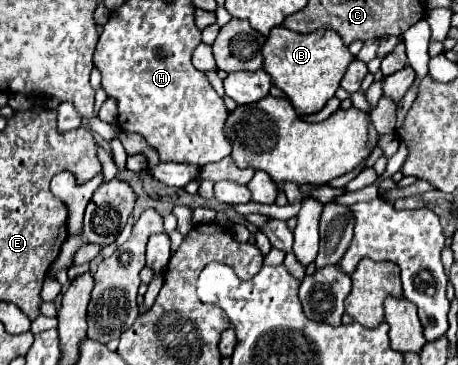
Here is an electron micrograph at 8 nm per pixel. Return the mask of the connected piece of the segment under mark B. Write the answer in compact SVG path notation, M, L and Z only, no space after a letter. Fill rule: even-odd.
M287 27L271 29L263 45L263 69L271 75L273 85L279 87L291 101L297 115L319 113L335 95L351 59L355 59L343 39L331 29L319 29L307 35L289 31Z

